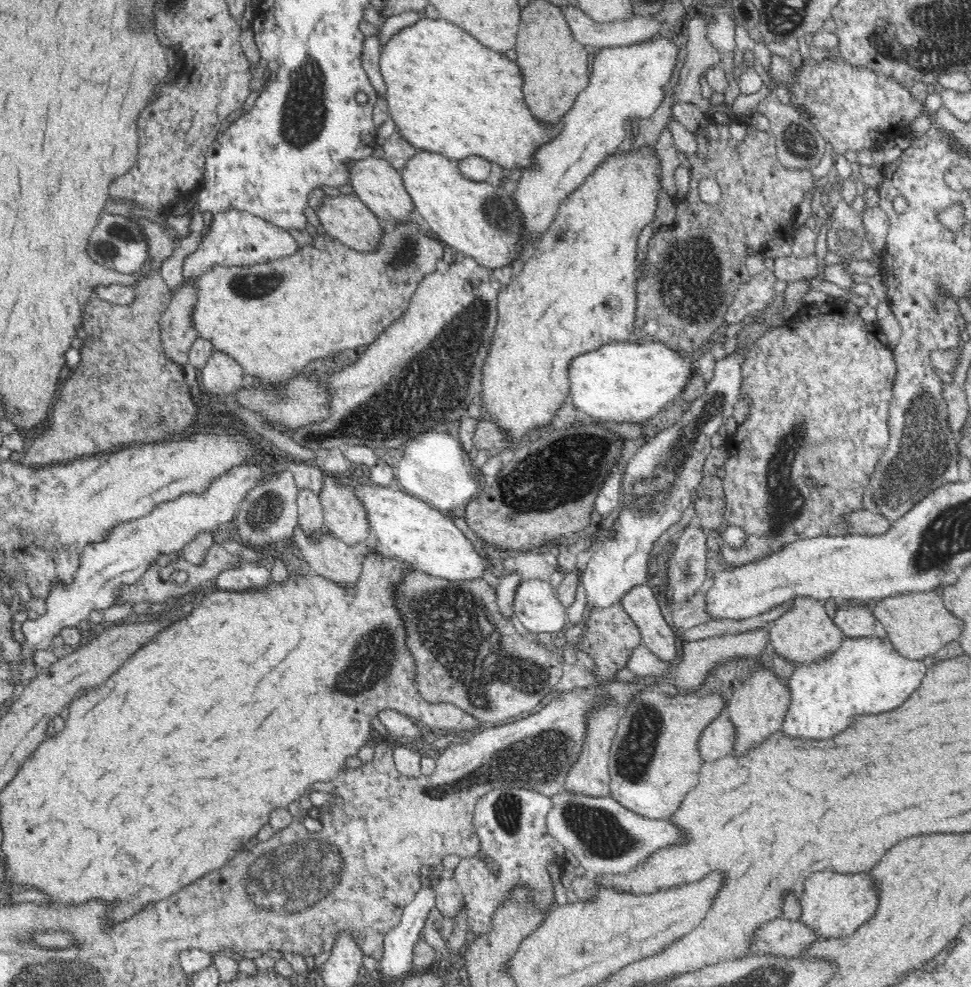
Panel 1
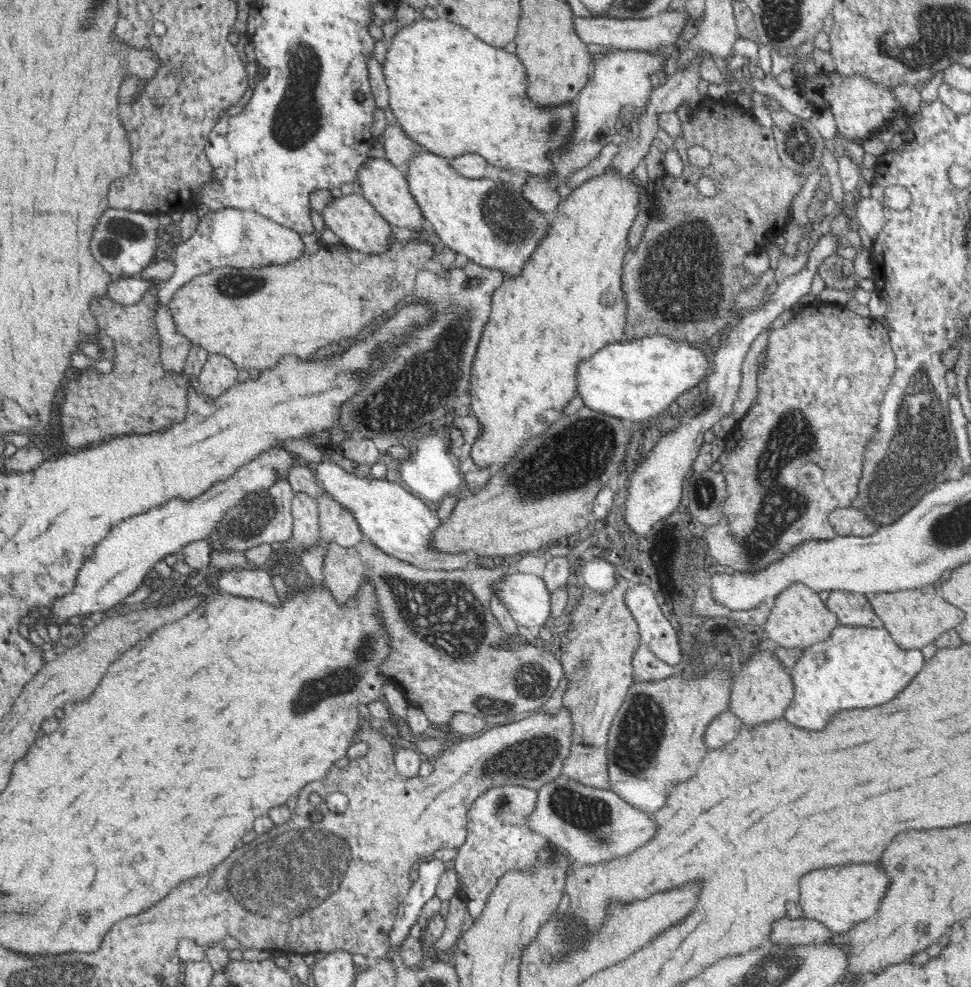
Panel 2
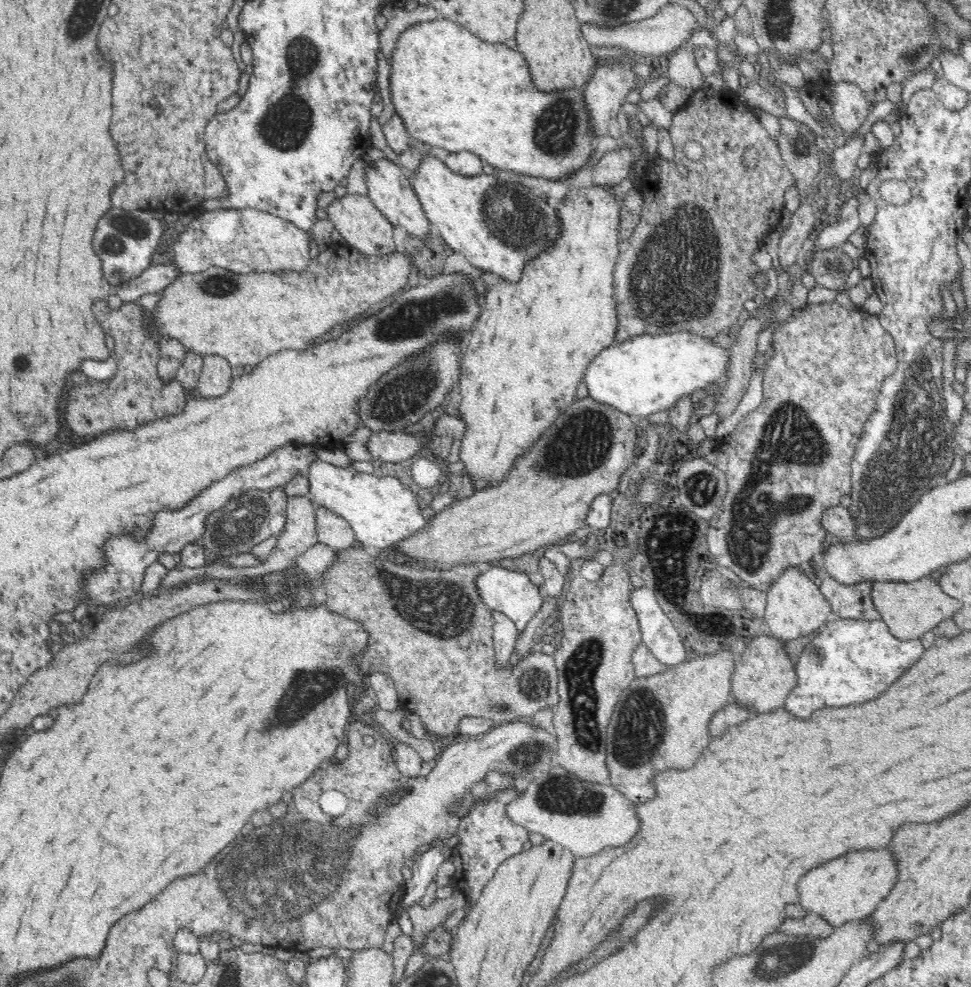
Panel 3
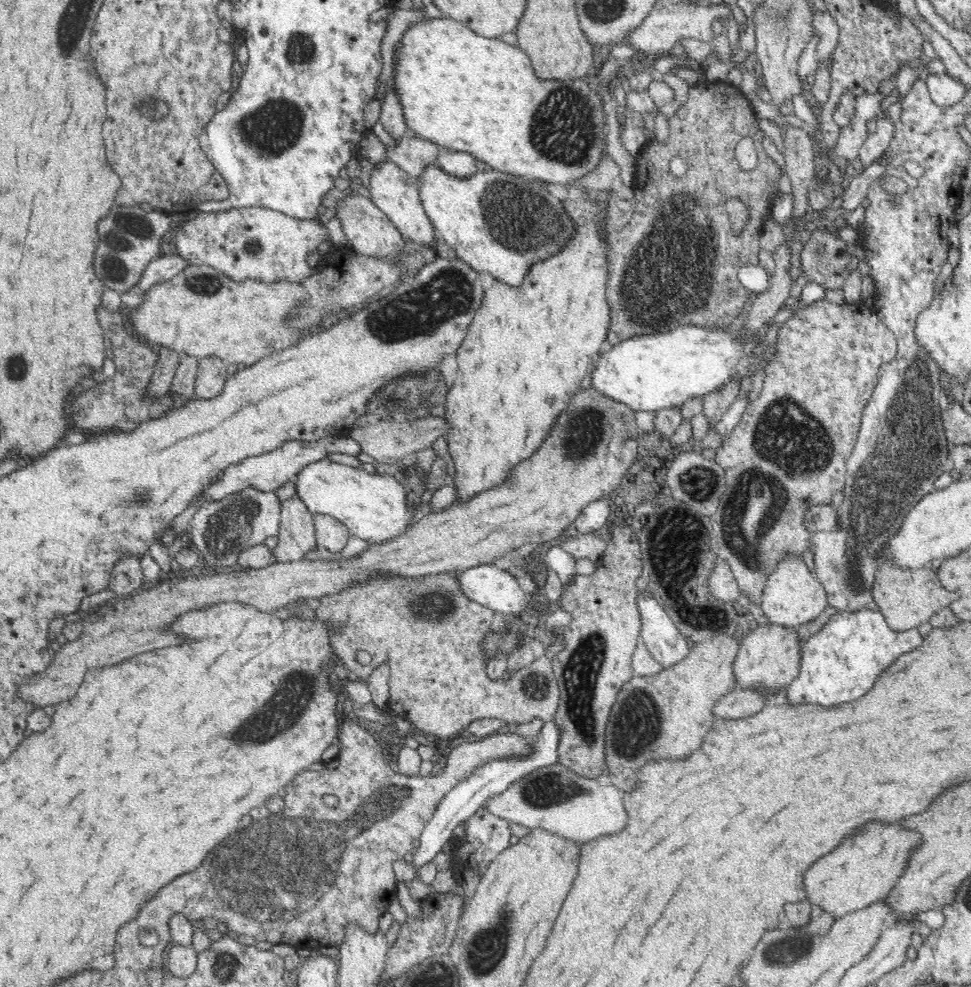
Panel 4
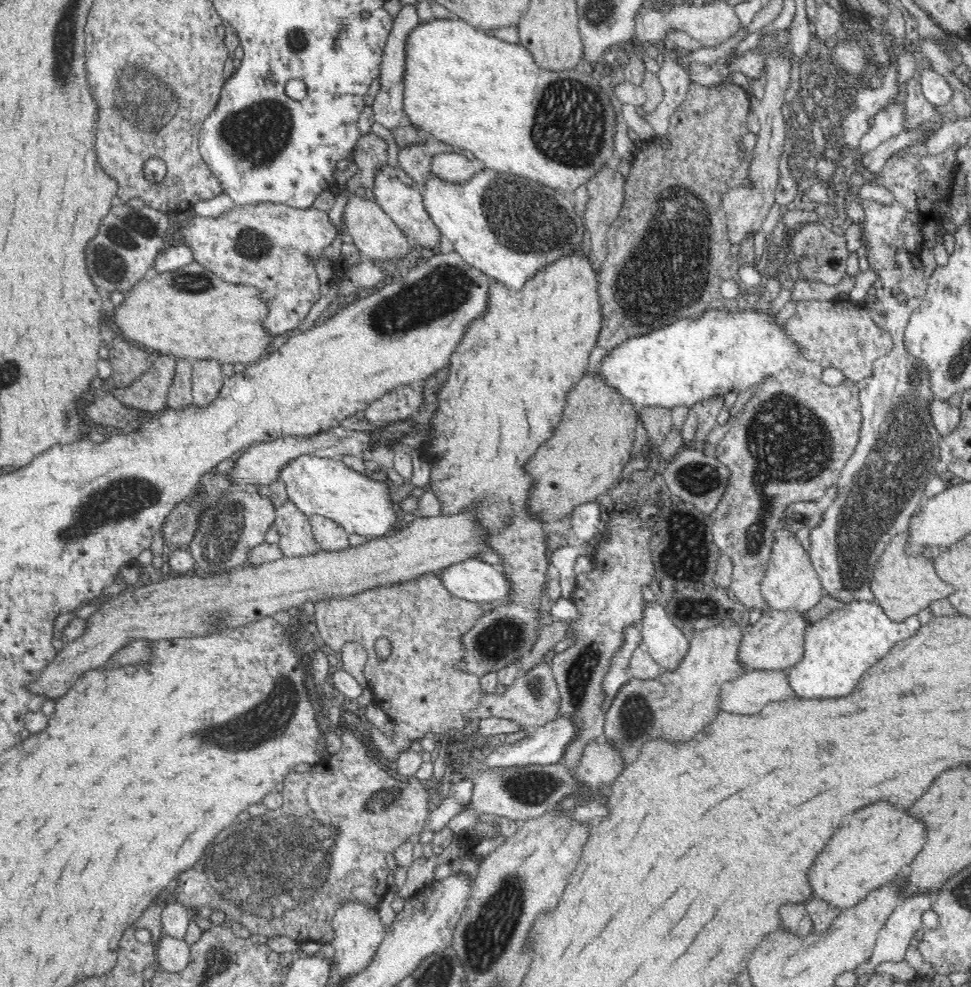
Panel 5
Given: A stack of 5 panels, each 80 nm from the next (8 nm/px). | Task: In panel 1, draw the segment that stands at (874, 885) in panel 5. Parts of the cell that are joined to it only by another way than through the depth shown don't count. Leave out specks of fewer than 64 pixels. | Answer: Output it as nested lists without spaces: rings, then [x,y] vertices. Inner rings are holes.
[[[816,872],[804,882],[800,897],[802,924],[809,926],[819,941],[851,936],[859,926],[873,917],[878,906],[876,890],[868,874],[838,874],[838,872]]]

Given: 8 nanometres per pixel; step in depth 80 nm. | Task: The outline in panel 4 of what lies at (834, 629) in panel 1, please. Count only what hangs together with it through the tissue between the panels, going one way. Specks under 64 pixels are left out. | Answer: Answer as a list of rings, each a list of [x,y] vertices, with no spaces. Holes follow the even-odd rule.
[[[786,554],[776,564],[772,574],[766,578],[764,594],[761,599],[760,607],[771,624],[796,629],[802,624],[816,620],[829,604],[821,582],[814,574],[810,573],[802,556],[797,556],[797,554]]]

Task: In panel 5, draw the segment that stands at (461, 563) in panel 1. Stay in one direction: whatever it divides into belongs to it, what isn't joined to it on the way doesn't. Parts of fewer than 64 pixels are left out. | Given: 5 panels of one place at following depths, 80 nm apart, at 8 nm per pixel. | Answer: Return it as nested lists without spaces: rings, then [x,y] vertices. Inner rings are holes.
[[[303,454],[281,471],[278,480],[284,483],[288,499],[305,515],[322,515],[335,520],[349,535],[359,534],[369,540],[382,538],[398,530],[398,508],[390,496],[391,482],[384,477],[372,480],[354,472],[340,459]]]

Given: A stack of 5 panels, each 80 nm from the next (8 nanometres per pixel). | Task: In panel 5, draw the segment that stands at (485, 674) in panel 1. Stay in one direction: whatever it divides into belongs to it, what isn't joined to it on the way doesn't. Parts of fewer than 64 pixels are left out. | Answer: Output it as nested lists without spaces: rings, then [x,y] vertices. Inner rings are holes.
[[[436,573],[422,574],[403,583],[374,587],[358,594],[319,600],[315,603],[315,608],[313,618],[329,651],[340,653],[344,644],[358,642],[368,653],[368,660],[363,670],[370,684],[367,690],[371,690],[367,700],[373,700],[380,706],[395,726],[393,728],[395,735],[388,737],[368,721],[372,726],[368,727],[371,752],[384,767],[390,768],[389,763],[394,762],[402,751],[408,750],[413,741],[421,740],[424,736],[438,739],[447,730],[460,730],[466,718],[474,720],[474,718],[484,719],[494,716],[512,720],[522,727],[533,728],[544,726],[559,716],[561,696],[552,672],[551,659],[540,661],[528,672],[519,674],[501,694],[497,691],[484,693],[482,685],[479,685],[480,677],[466,671],[458,671],[454,667],[464,656],[464,646],[460,644],[460,636],[476,622],[476,619],[484,617],[488,608],[485,604],[455,597],[444,588],[442,579]],[[382,637],[387,638],[391,646],[390,654],[384,660],[378,657],[374,649],[374,643]]]

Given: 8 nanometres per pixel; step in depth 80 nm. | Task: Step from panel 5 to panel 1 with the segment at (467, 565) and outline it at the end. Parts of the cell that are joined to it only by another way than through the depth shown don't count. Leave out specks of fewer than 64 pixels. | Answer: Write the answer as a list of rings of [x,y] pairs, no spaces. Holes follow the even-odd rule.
[[[522,579],[520,586],[514,592],[514,602],[512,602],[514,619],[516,623],[522,624],[530,633],[540,634],[540,632],[562,632],[567,631],[568,623],[567,608],[564,608],[560,600],[556,597],[556,591],[552,585],[540,579]]]

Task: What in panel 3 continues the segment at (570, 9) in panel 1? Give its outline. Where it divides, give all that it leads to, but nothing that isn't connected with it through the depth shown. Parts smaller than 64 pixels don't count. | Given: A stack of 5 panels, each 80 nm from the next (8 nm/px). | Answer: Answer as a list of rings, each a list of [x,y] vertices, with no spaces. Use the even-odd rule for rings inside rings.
[[[667,3],[666,6],[660,8],[660,11],[651,18],[645,18],[638,22],[625,22],[618,26],[606,27],[606,25],[598,25],[598,23],[582,23],[581,29],[584,38],[598,47],[619,47],[624,51],[638,52],[643,54],[650,61],[664,61],[664,59],[675,52],[680,44],[687,43],[693,32],[700,27],[696,18],[690,13],[686,7]]]

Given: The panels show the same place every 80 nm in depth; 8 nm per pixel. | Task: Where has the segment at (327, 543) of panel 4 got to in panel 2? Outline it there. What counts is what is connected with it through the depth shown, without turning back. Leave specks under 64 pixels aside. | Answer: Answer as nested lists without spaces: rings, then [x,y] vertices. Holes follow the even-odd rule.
[[[322,490],[316,496],[321,542],[353,547],[364,540],[354,513]]]

